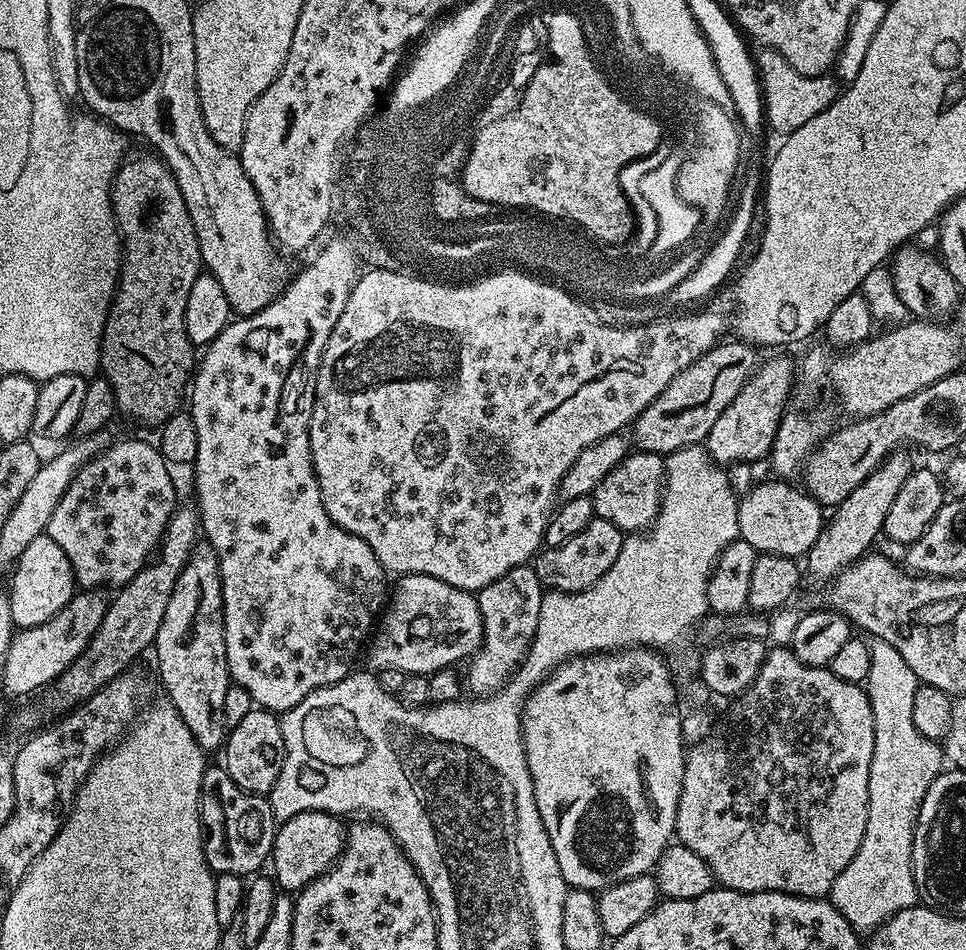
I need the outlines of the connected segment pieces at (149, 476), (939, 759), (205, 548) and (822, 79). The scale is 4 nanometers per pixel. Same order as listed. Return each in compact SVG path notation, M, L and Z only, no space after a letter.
M144 440L109 443L104 451L78 470L74 482L70 482L58 506L54 506L54 518L50 518L46 535L54 538L54 542L62 546L66 558L70 558L70 566L81 589L100 590L103 584L123 586L132 581L134 574L143 570L164 537L168 520L178 507L176 484L172 481L171 471L173 469L159 447Z
M871 641L866 691L874 714L874 758L870 758L866 834L862 834L858 854L834 878L830 893L838 914L857 930L875 930L894 914L918 904L912 873L914 826L930 782L938 778L946 764L941 745L927 740L914 726L914 694L920 686L914 670L906 666L902 654L890 642Z
M207 542L197 543L192 549L190 558L186 562L186 566L182 566L182 574L178 574L178 582L174 582L174 594L170 594L170 602L166 605L166 614L162 614L162 626L158 626L158 634L154 645L154 653L156 652L156 668L160 671L160 684L164 687L167 703L174 706L174 710L178 710L178 714L182 714L182 722L186 722L186 726L190 726L190 734L194 734L194 738L198 742L198 746L203 748L205 753L212 754L212 751L223 749L226 739L226 725L224 723L224 707L226 706L226 690L230 687L230 677L228 674L228 663L226 662L226 630L224 629L224 587L222 586L222 578L220 577L220 559L216 557L216 551L212 545Z
M773 48L759 49L755 63L763 98L763 115L767 127L778 134L792 133L806 122L817 117L822 110L833 104L840 93L839 81L833 75L804 76L799 74L789 62Z

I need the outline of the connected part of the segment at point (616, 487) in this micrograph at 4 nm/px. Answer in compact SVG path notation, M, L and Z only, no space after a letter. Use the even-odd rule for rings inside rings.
M633 451L622 463L614 466L592 491L592 510L599 519L614 522L625 534L640 534L651 529L660 512L660 498L664 494L665 457L658 452Z

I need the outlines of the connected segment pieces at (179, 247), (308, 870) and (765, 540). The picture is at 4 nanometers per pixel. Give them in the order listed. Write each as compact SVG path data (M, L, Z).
M159 155L136 156L119 165L112 182L112 213L116 216L116 227L120 230L122 259L120 279L116 294L112 298L112 310L104 327L104 341L100 347L100 368L103 379L114 386L114 398L119 415L129 416L140 424L159 426L172 417L181 407L180 395L185 395L194 372L194 346L186 334L184 311L186 297L194 278L202 271L200 247L182 198L178 190L176 175Z
M299 812L294 814L294 818L283 821L277 827L274 846L270 857L271 879L274 881L277 889L283 890L288 894L295 894L303 890L314 878L318 878L327 868L335 864L337 858L344 850L346 839L345 825L340 825L341 817L331 812Z
M771 478L765 484L753 483L749 492L743 493L738 500L738 526L740 527L739 539L750 542L757 554L773 552L779 556L793 558L803 557L814 546L818 534L823 530L826 523L825 509L815 498L799 487L791 488L791 483L780 478Z

